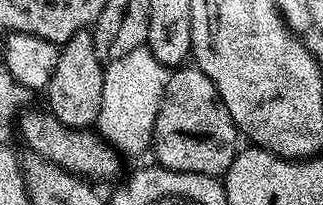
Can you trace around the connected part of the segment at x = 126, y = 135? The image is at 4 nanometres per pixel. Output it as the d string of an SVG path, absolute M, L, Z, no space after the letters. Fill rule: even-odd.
M146 47L130 51L130 55L122 55L122 59L107 62L102 83L102 107L95 128L117 153L136 157L153 148L156 120L169 72L169 66L158 63Z

